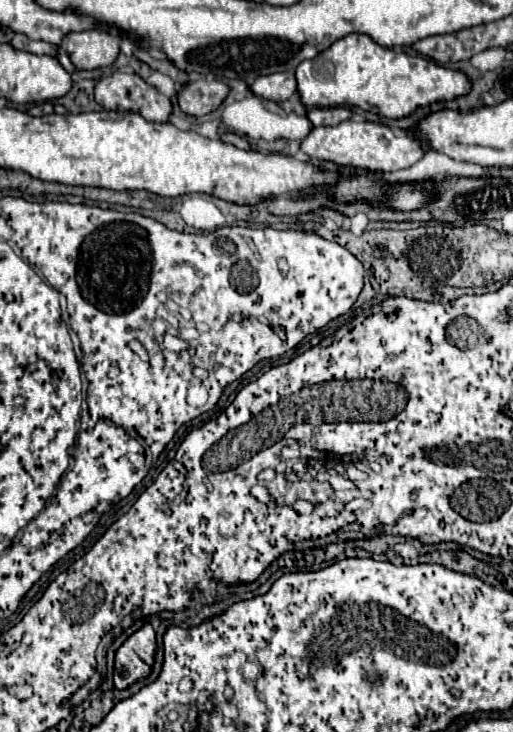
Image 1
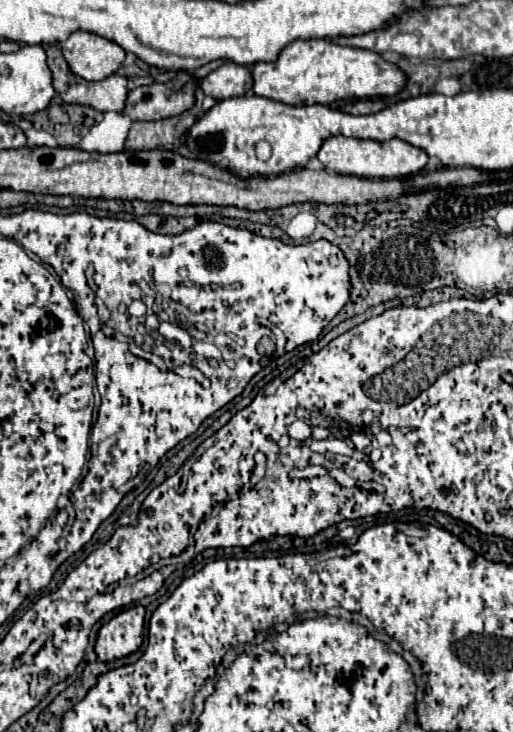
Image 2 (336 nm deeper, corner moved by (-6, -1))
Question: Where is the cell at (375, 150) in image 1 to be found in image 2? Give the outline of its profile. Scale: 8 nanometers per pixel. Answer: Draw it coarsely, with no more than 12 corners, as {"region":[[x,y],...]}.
{"region":[[328,138],[318,160],[328,172],[402,178],[428,164],[404,140]]}

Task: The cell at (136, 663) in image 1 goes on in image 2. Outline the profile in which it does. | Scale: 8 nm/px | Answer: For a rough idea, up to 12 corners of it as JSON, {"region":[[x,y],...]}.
{"region":[[132,606],[102,624],[94,650],[102,662],[138,650],[144,608]]}

